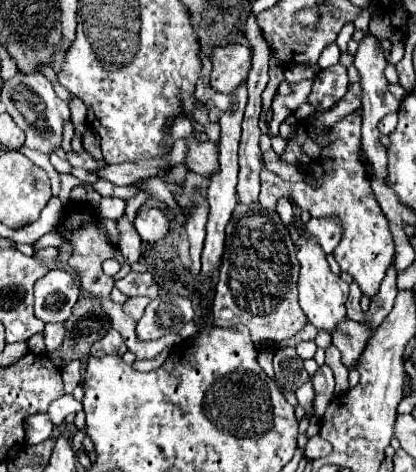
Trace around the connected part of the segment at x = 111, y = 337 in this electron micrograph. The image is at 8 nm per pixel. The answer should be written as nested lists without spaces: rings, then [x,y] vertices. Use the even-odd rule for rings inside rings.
[[[110,329],[100,341],[96,341],[92,345],[92,355],[100,357],[102,353],[126,353],[126,345],[124,345],[124,341],[122,341],[118,331]]]

